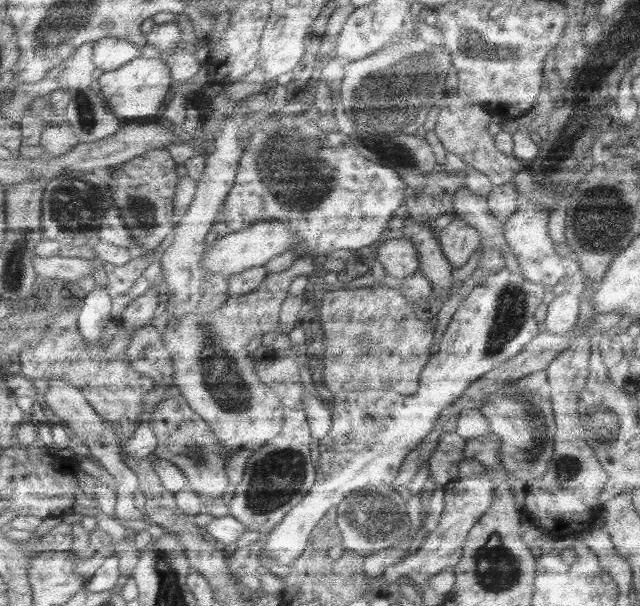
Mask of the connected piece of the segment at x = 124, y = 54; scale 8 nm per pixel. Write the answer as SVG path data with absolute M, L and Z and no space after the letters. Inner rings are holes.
M105 38L95 42L93 54L95 54L97 70L101 72L115 72L125 64L143 58L143 50L139 50L139 46L117 38Z

